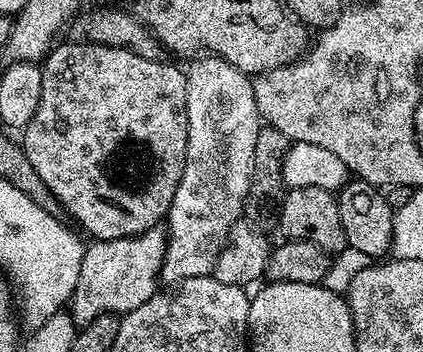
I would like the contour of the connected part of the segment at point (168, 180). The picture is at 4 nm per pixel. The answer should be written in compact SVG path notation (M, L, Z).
M76 41L56 44L41 62L41 68L43 70L43 74L41 75L41 101L37 103L37 111L33 111L33 119L28 123L26 129L22 130L21 144L25 155L29 159L29 163L33 163L33 171L37 171L37 175L41 181L45 183L45 187L49 187L49 191L55 196L55 200L59 202L60 206L65 210L65 213L67 209L68 215L80 225L78 228L82 230L84 234L86 234L85 232L88 233L88 238L97 241L112 241L113 239L121 239L122 237L133 237L135 234L141 233L145 229L156 228L156 226L166 218L169 207L173 203L173 195L181 183L181 175L185 171L185 163L187 162L187 100L185 99L185 83L187 82L187 78L182 68L178 69L175 65L167 64L168 62L166 60L154 61L153 59L141 59L141 55L133 55L133 51L125 51L121 47L82 45Z

